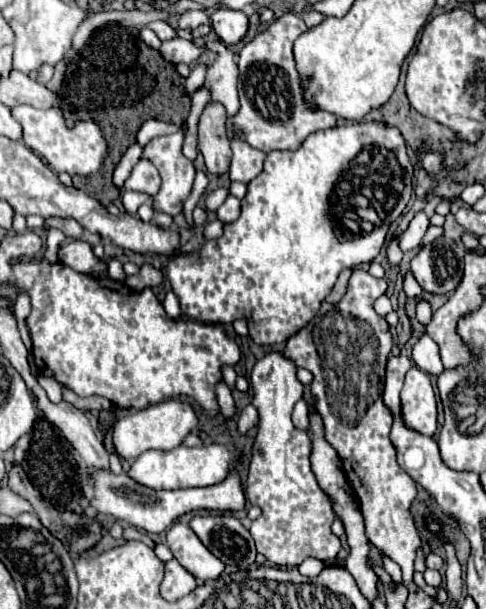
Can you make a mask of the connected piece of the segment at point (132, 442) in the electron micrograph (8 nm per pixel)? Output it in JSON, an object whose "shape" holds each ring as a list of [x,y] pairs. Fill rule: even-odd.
{"shape":[[[166,400],[152,404],[144,410],[132,410],[118,418],[114,426],[114,446],[118,456],[126,460],[136,460],[146,450],[172,450],[180,446],[184,436],[188,436],[198,426],[198,414],[192,404],[180,402],[180,400]]]}

